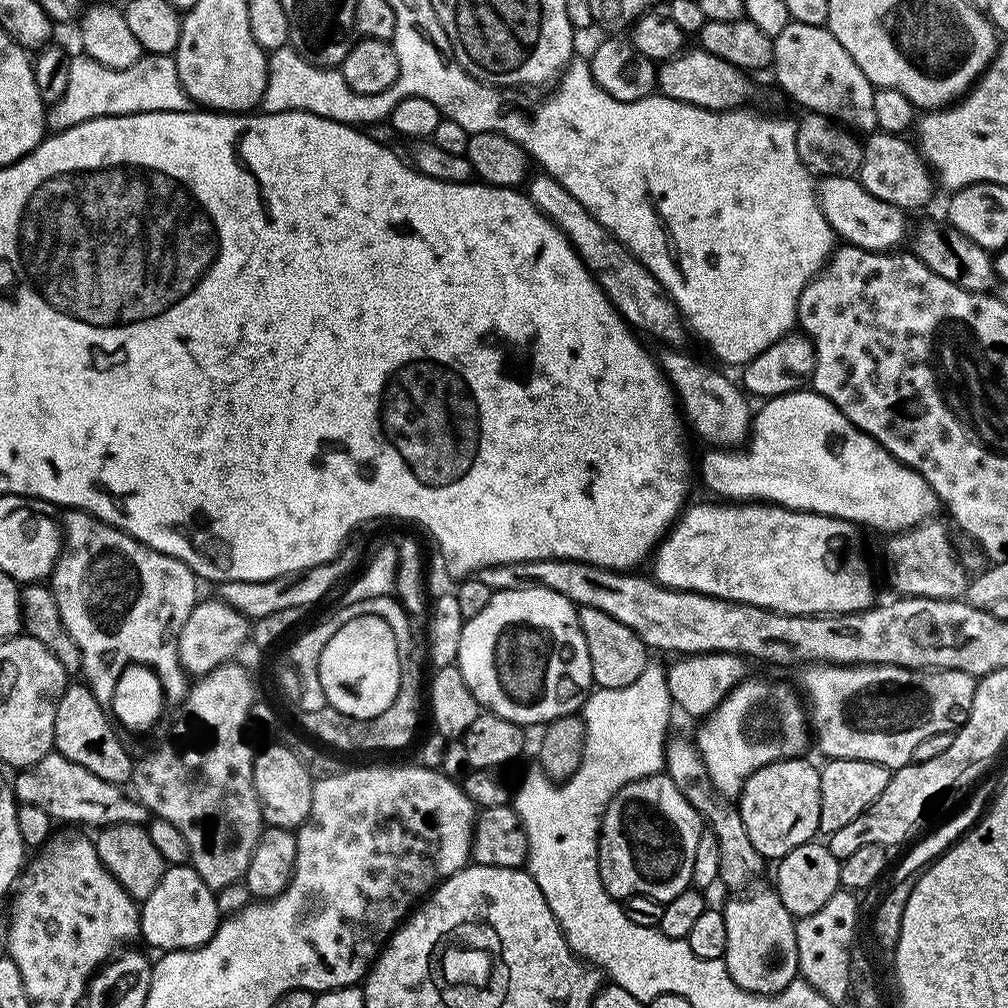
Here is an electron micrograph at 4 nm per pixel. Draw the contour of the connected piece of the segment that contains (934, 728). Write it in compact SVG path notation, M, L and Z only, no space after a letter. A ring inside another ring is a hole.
M810 664L803 669L800 676L799 687L804 687L803 695L806 697L806 712L810 717L810 728L814 733L814 748L824 755L828 760L841 760L842 758L858 758L862 762L878 762L882 766L891 768L904 768L913 763L914 750L926 742L934 734L943 732L955 733L968 720L970 706L974 702L974 690L976 689L977 677L966 674L962 670L950 670L942 668L939 670L921 670L919 668L899 668L898 666L886 666L885 664Z

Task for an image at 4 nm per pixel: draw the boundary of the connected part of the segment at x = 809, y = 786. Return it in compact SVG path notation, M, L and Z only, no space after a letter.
M808 758L779 760L770 766L762 766L744 783L738 797L738 807L742 826L746 826L746 834L750 834L750 842L754 842L754 850L769 861L778 862L790 850L809 843L812 835L820 832L820 768L812 765Z

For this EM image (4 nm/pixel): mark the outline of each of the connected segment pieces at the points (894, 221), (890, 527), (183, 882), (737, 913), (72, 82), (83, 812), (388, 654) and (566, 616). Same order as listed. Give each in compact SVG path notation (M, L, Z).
M820 176L816 184L816 197L826 222L844 244L865 248L867 252L890 252L899 249L903 245L900 243L904 235L905 240L909 235L910 224L908 228L905 209L882 202L882 198L874 198L874 194L863 188L856 176Z
M797 390L765 399L761 404L764 405L755 409L748 439L743 446L737 447L735 450L726 448L708 450L708 453L701 458L700 480L716 495L713 497L724 502L767 502L769 504L780 504L784 508L793 508L799 512L817 512L823 516L837 516L839 520L850 520L857 526L865 524L868 528L877 528L880 532L888 532L887 534L906 532L909 528L914 528L918 524L931 521L935 517L932 515L938 510L941 511L940 500L934 494L932 487L926 482L926 478L922 478L922 474L906 467L902 461L895 460L876 439L855 428L850 422L850 418L846 418L846 414L842 414L842 410L838 410L838 406L834 406L834 402L830 402L822 394L818 394L814 390Z
M172 866L165 871L162 882L154 886L154 894L142 902L140 908L140 934L143 943L160 948L161 953L185 952L200 948L216 933L221 922L216 905L216 892L202 882L202 878L191 866Z
M771 887L756 892L753 896L740 896L722 911L726 918L726 950L723 962L728 968L730 978L742 990L759 996L773 996L792 980L797 979L798 942L796 941L796 920L782 906L780 897Z
M83 54L70 59L70 75L66 90L58 102L47 105L46 128L49 133L65 132L83 120L99 116L133 116L139 112L186 112L193 107L178 78L175 55L141 55L134 66L111 68Z
M53 750L41 761L21 768L14 776L14 791L20 804L42 806L53 821L65 820L68 824L143 824L150 820L148 808L135 795L124 793L125 789L118 784L106 782L106 778L98 778L98 774L90 774L86 766L78 762L70 762L63 754Z
M356 620L356 624L348 624L328 644L320 676L324 676L324 688L328 688L332 704L344 708L344 712L352 712L352 716L372 716L372 712L388 708L388 700L396 696L396 644L392 644L392 632L380 620Z
M545 588L493 592L490 603L479 614L474 614L474 618L464 621L456 664L481 709L521 726L543 726L554 718L579 713L594 688L590 650L586 650L577 605Z

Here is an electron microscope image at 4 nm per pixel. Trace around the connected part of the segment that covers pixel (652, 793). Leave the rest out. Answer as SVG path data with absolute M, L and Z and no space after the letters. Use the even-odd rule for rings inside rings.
M667 774L630 782L614 794L600 822L602 886L621 902L630 896L649 896L661 902L678 898L692 883L694 850L698 850L701 835L700 812L690 806Z

